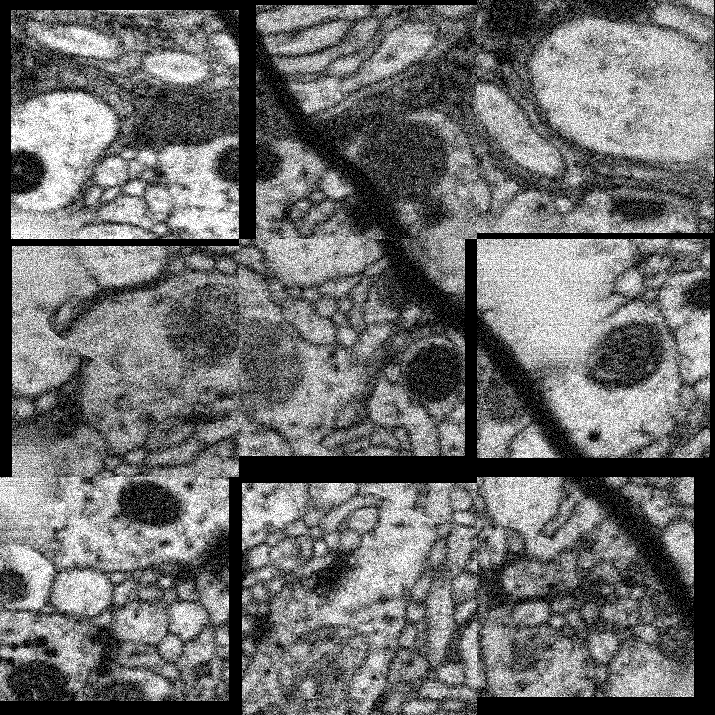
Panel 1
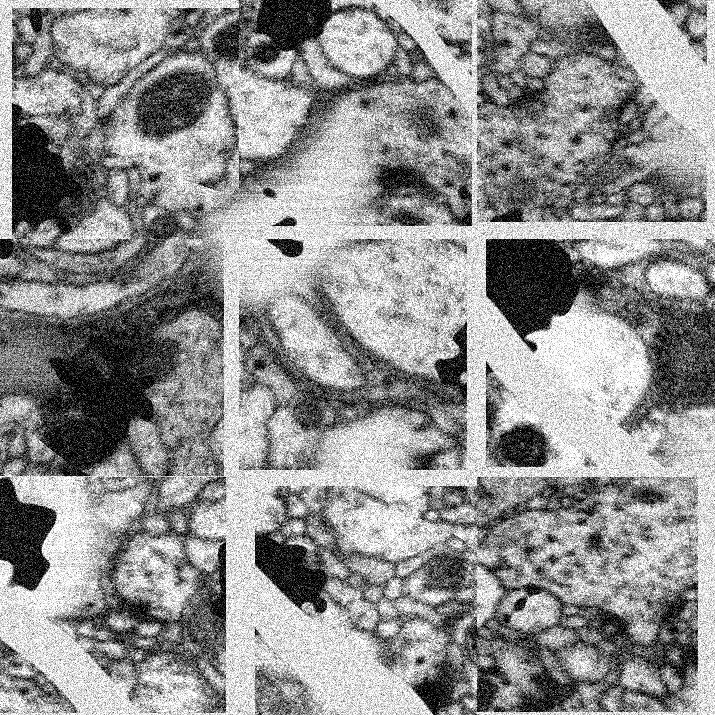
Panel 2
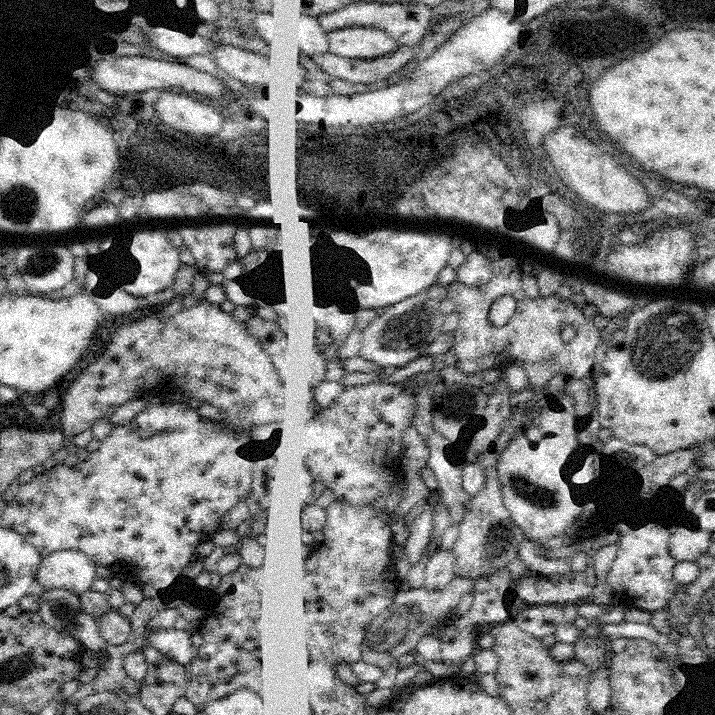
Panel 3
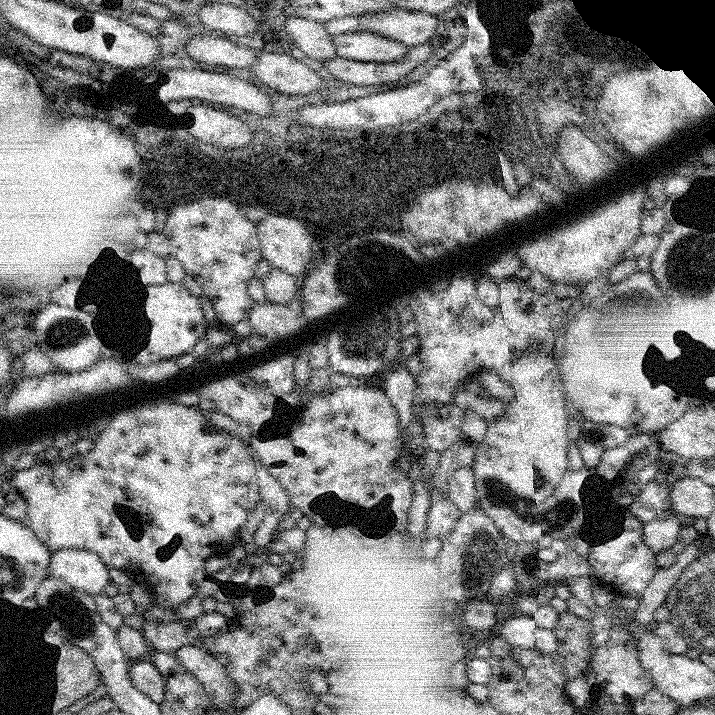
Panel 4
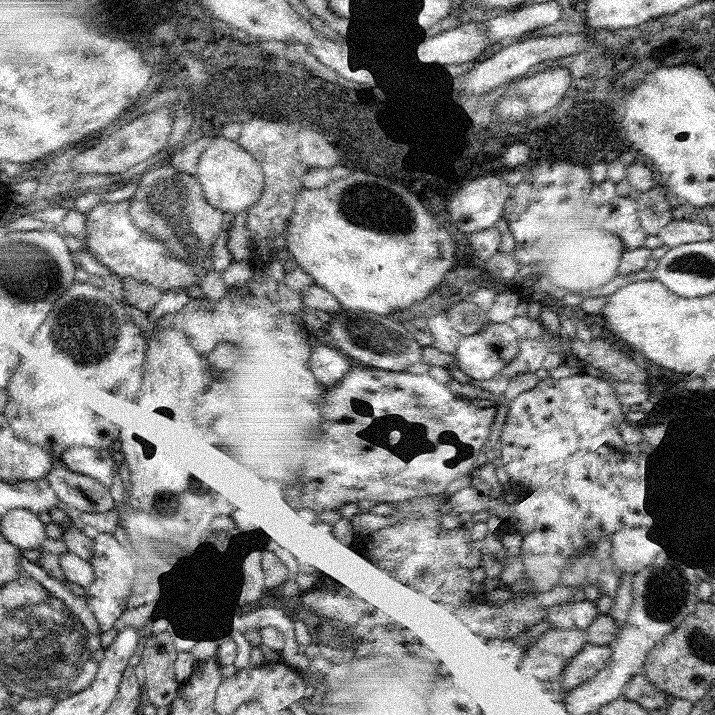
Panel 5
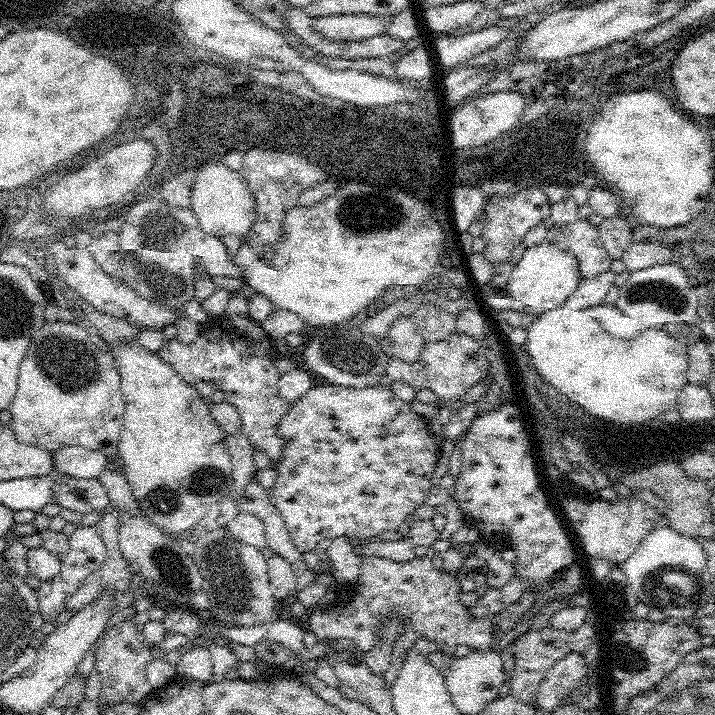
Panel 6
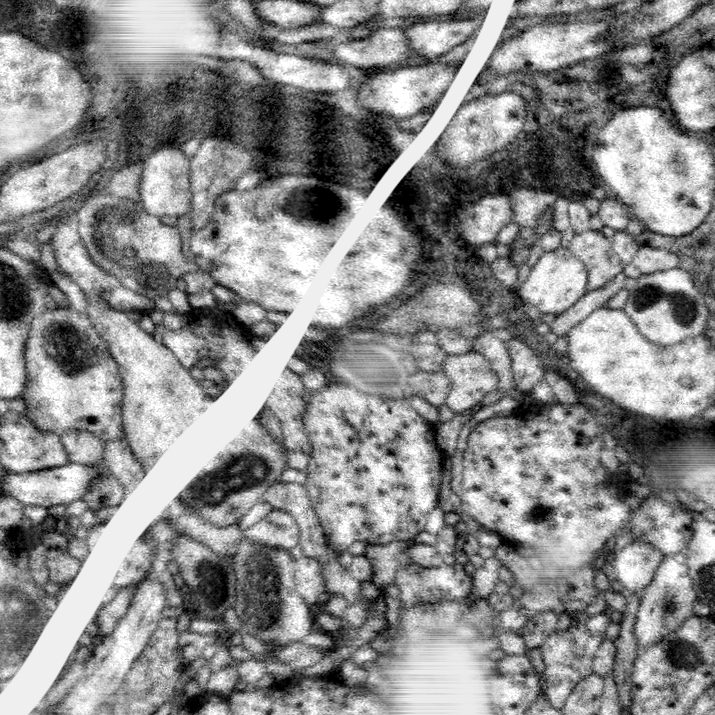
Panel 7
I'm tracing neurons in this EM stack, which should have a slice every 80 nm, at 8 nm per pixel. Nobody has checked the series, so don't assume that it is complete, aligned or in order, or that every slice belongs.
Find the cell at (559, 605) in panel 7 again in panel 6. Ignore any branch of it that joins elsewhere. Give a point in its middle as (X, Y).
(489, 604)

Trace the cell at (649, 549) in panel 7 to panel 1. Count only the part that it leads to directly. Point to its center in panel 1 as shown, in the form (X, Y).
(80, 594)

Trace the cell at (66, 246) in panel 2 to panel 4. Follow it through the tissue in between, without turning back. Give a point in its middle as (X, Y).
(366, 48)

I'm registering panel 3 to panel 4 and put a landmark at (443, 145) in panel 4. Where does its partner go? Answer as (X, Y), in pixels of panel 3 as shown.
(447, 138)

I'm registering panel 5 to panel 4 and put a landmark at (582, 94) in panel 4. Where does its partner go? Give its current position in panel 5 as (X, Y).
(172, 60)

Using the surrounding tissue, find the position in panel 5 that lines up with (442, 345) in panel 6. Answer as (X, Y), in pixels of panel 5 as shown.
(482, 337)

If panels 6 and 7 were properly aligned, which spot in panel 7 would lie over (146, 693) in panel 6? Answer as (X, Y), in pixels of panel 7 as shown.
(180, 706)

